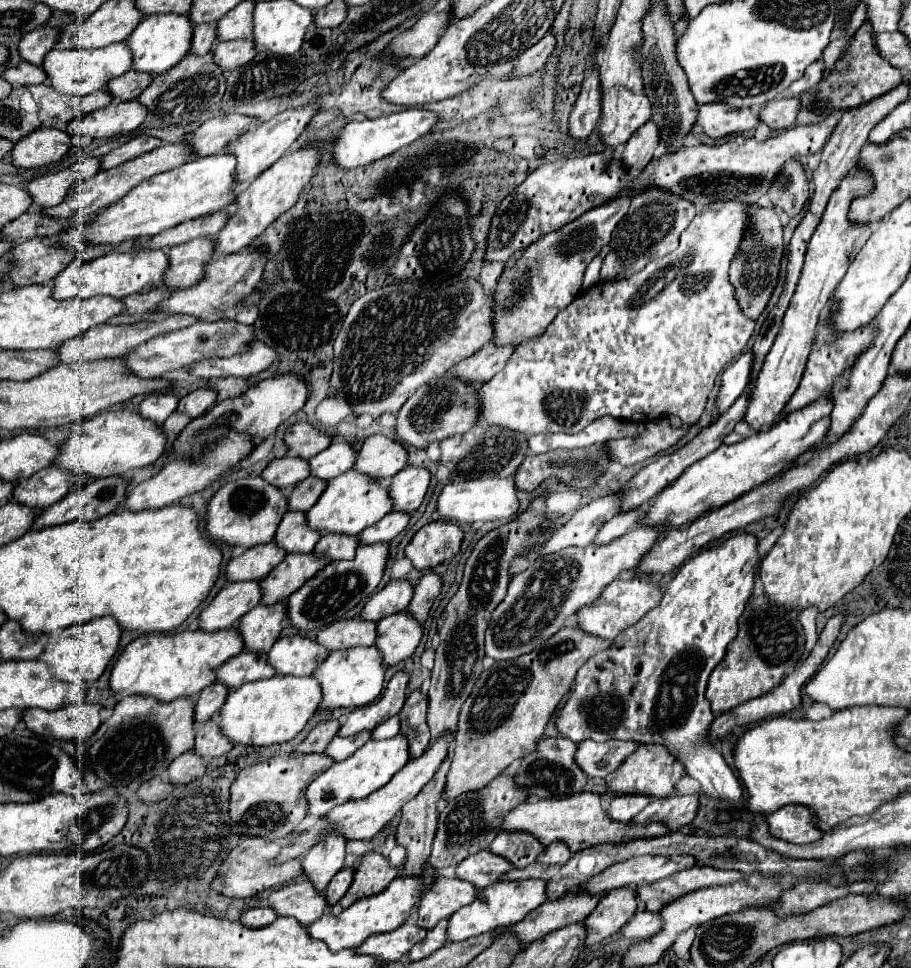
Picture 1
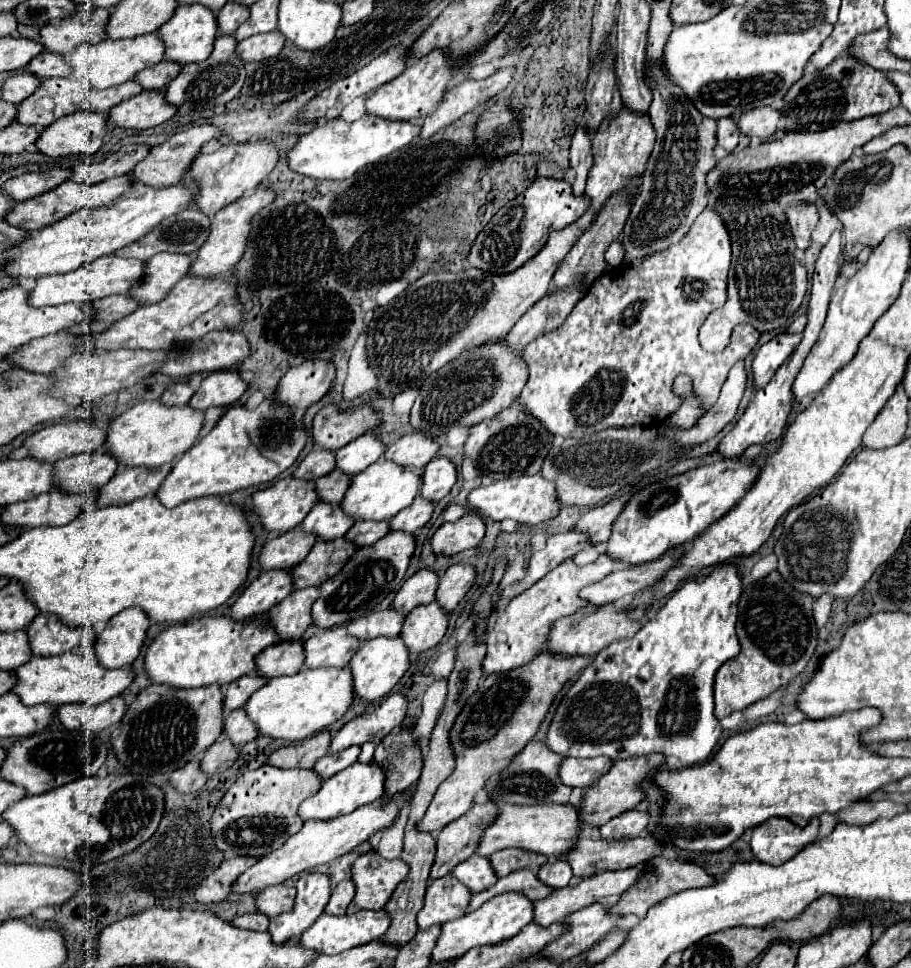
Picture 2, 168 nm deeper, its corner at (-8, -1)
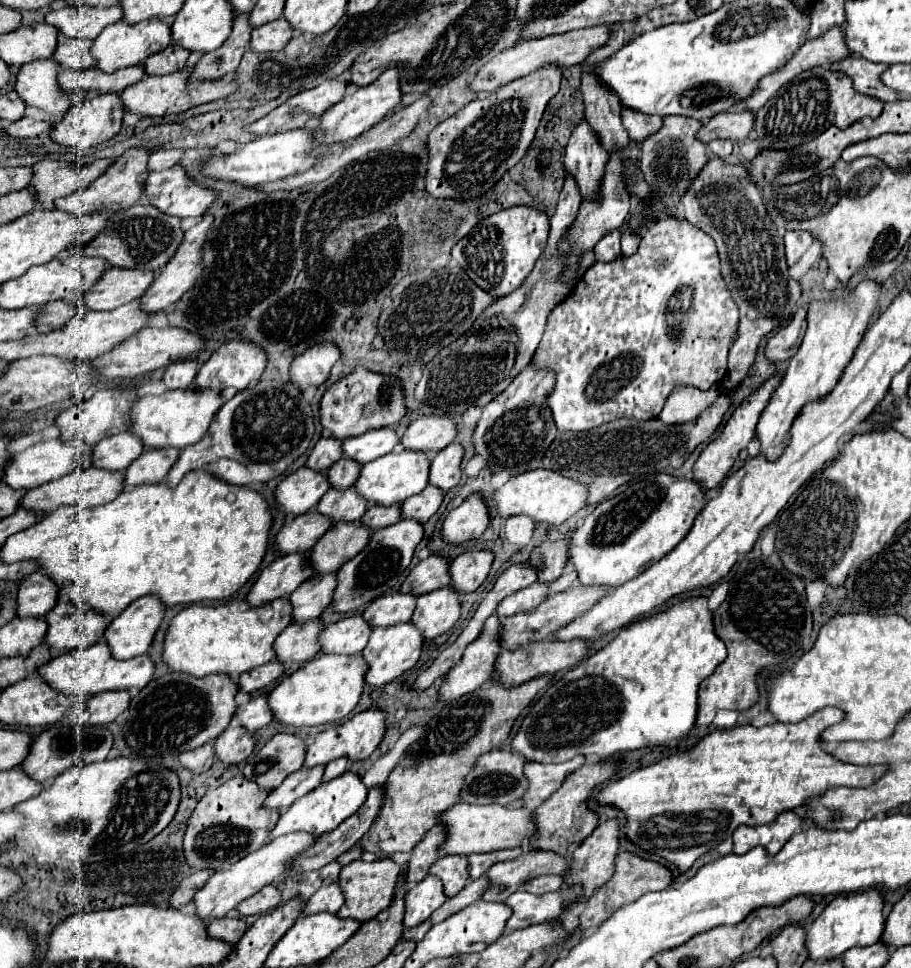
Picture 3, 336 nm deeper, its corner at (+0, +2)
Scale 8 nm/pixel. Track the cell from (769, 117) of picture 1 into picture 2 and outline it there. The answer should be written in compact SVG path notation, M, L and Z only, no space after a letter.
M759 106L749 112L743 112L739 118L739 130L745 136L759 136L769 140L777 132L777 124L785 118L781 110L775 110L771 106Z

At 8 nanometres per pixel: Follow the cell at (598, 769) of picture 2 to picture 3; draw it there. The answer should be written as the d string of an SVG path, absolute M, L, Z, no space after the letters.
M573 757L565 763L553 763L553 765L537 765L537 763L525 763L525 777L529 781L527 791L521 797L521 803L525 805L531 799L547 799L553 789L561 783L561 777L565 773L571 773L573 769L579 769L585 763L585 757Z

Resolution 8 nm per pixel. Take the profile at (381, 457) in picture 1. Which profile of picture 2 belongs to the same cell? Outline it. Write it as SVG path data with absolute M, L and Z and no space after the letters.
M411 434L397 440L397 444L391 444L383 452L383 460L393 460L399 466L405 468L423 468L429 460L435 458L439 450L439 444L433 438Z

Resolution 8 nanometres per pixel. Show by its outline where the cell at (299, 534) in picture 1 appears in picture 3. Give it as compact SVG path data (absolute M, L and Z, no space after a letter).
M355 487L349 489L329 489L323 499L319 501L317 509L319 513L327 515L329 519L333 519L333 523L339 521L353 521L353 519L361 519L363 513L367 511L367 499L361 497Z

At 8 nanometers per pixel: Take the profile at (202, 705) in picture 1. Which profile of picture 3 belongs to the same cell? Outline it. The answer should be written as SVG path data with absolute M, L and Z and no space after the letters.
M273 659L273 661L265 663L265 665L257 667L257 669L251 669L247 673L243 673L241 679L239 679L239 687L245 693L253 693L253 691L259 691L259 689L269 687L283 673L285 673L285 665L281 661L277 661L277 659Z

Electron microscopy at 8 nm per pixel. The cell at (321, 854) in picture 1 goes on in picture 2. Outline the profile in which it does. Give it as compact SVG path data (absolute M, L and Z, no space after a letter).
M317 872L301 874L295 882L295 888L297 888L297 900L293 912L271 918L269 934L273 942L285 942L289 938L297 938L311 924L315 924L315 920L323 914L329 902L331 876Z

